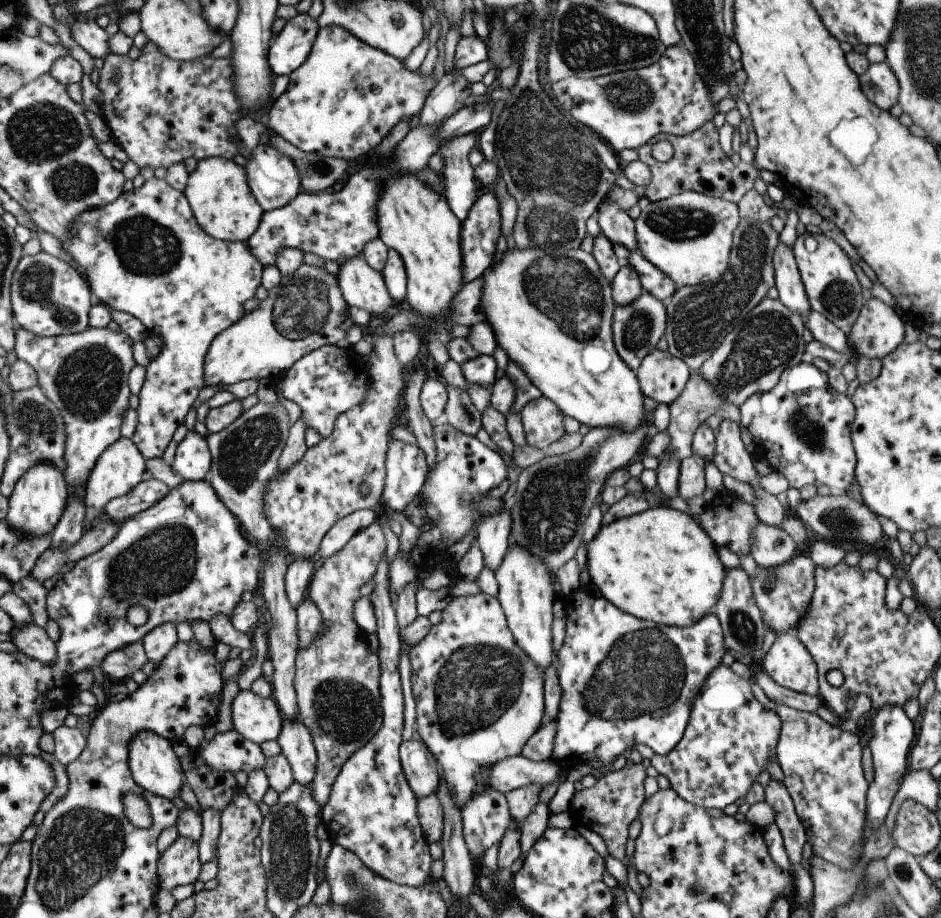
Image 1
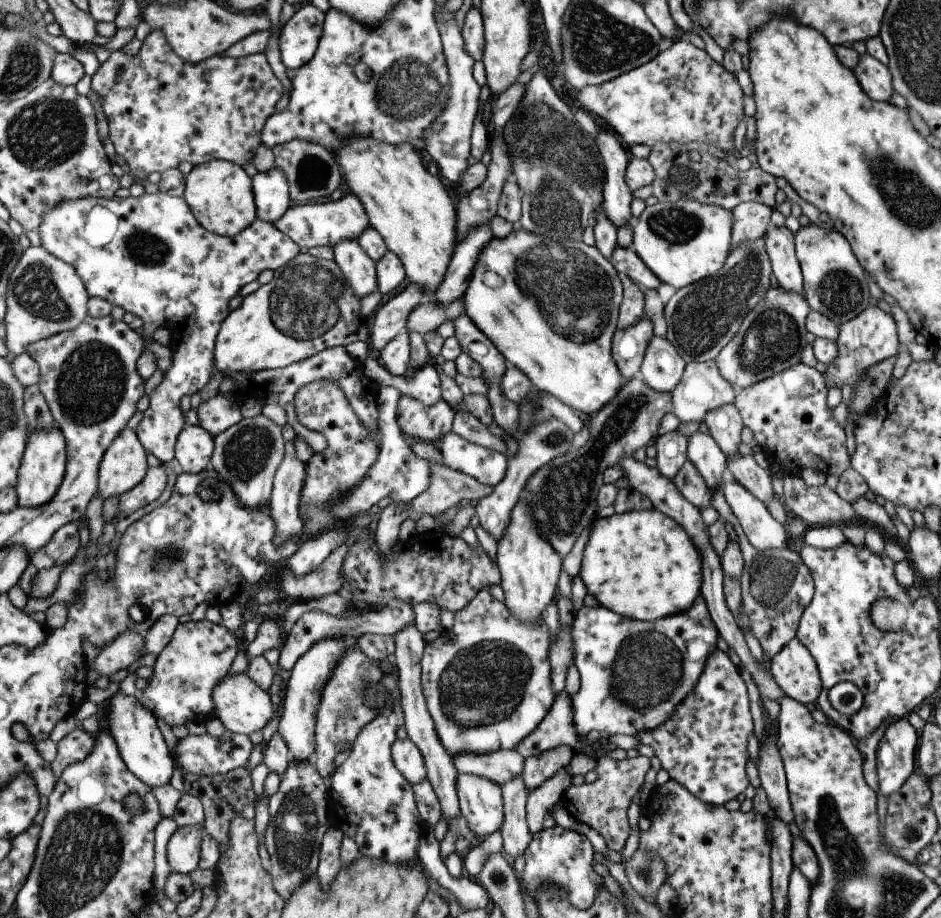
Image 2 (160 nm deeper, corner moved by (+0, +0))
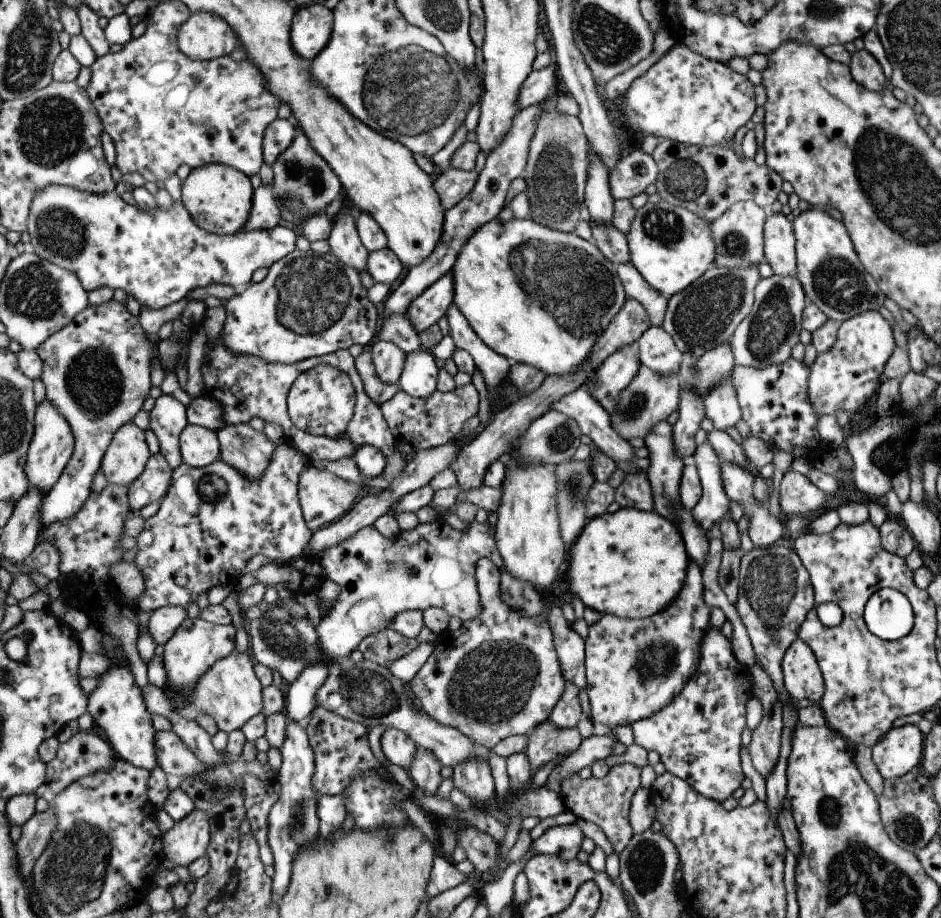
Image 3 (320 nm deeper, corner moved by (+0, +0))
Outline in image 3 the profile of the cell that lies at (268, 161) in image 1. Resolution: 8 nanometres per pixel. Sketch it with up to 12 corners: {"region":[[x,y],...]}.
{"region":[[269,185],[255,188],[249,223],[241,232],[281,224]]}

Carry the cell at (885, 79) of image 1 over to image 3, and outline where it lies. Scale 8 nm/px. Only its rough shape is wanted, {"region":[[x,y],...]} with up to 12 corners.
{"region":[[864,49],[851,54],[852,80],[866,90],[886,88],[887,77]]}

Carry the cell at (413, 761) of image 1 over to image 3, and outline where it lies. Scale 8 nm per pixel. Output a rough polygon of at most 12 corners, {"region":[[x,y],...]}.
{"region":[[384,727],[379,748],[405,770],[417,746],[400,730]]}

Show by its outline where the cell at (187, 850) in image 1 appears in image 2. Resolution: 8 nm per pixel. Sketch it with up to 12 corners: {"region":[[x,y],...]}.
{"region":[[204,825],[172,834],[167,854],[173,871],[199,869]]}

